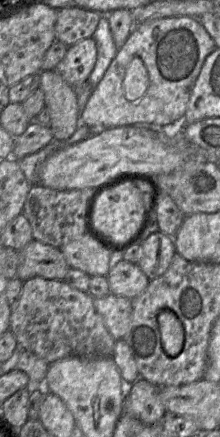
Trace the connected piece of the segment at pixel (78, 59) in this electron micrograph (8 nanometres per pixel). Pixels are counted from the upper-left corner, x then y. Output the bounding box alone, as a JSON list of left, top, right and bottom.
[55,38,97,88]

